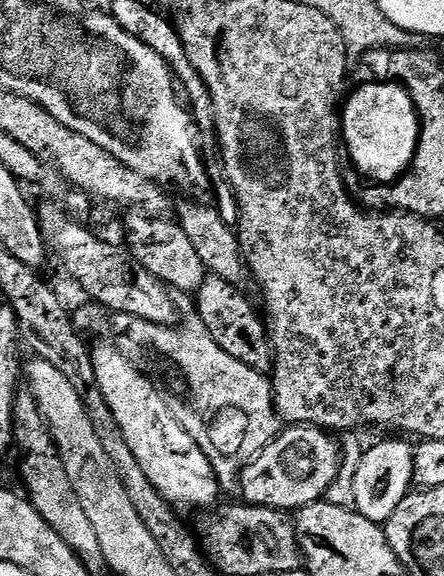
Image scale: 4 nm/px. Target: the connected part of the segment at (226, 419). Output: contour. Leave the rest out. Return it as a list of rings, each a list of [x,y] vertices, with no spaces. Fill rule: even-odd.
[[[134,318],[127,330],[127,336],[135,346],[153,348],[181,369],[189,385],[193,407],[193,419],[187,419],[185,423],[187,430],[205,452],[205,457],[209,459],[220,490],[224,494],[236,496],[241,489],[241,465],[233,457],[249,459],[255,456],[282,432],[283,421],[275,409],[274,384],[266,374],[253,371],[251,367],[245,366],[245,363],[238,362],[233,356],[222,351],[221,347],[218,347],[212,337],[207,334],[207,329],[199,318],[191,319],[191,322],[182,325],[159,325],[149,320]]]

